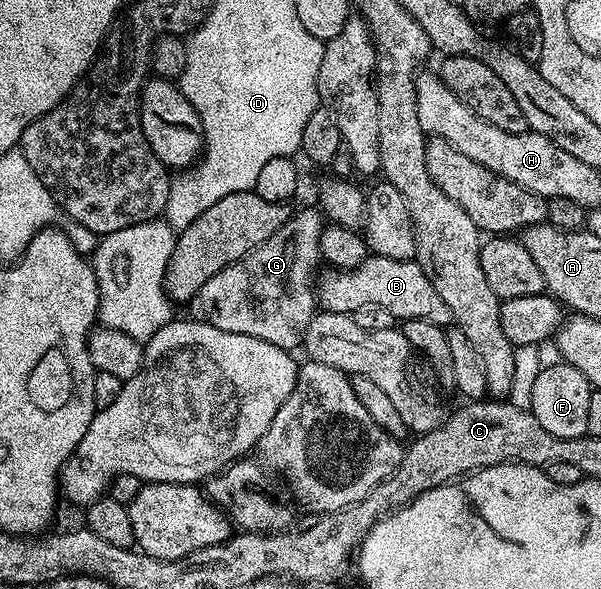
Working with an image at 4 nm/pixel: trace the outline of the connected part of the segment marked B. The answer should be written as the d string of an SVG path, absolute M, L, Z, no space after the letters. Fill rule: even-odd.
M368 255L367 260L352 272L328 267L317 276L317 304L324 312L350 314L357 310L357 306L381 306L389 310L389 314L393 314L399 322L424 320L444 326L452 323L449 306L445 306L441 294L433 290L433 282L425 278L425 270L421 270L415 260Z

